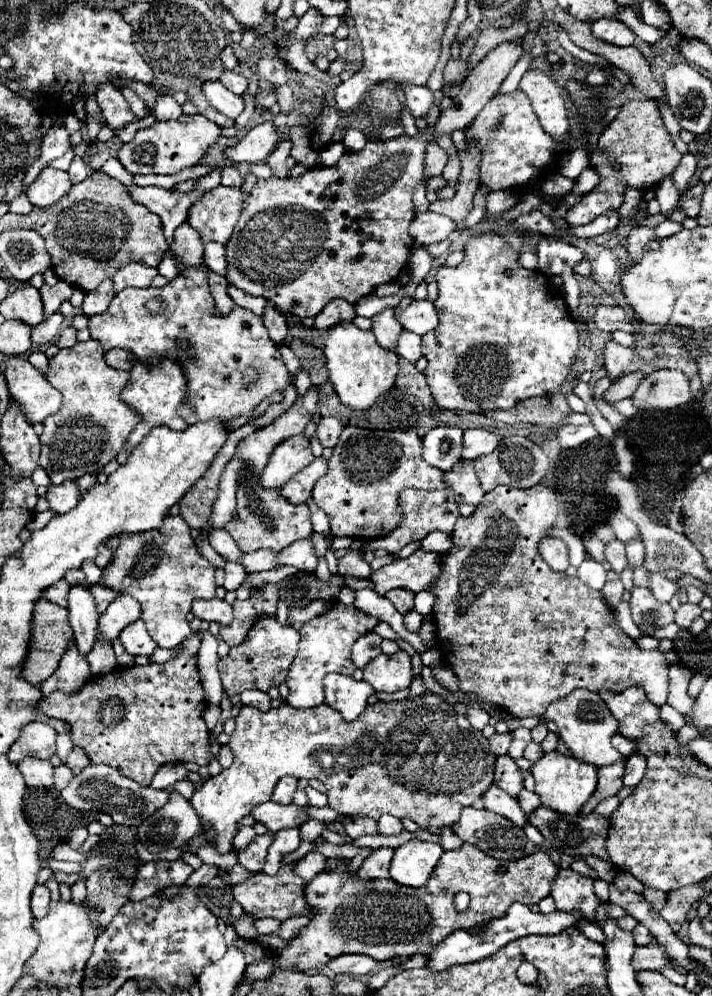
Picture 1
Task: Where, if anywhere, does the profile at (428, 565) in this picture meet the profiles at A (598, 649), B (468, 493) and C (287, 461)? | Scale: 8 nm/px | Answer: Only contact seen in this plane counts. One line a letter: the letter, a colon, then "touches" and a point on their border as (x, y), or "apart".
A: touches (438, 572)
B: apart
C: apart

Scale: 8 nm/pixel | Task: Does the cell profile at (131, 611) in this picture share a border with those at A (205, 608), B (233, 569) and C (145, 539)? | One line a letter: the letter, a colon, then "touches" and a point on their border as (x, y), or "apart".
A: apart
B: apart
C: touches (136, 599)

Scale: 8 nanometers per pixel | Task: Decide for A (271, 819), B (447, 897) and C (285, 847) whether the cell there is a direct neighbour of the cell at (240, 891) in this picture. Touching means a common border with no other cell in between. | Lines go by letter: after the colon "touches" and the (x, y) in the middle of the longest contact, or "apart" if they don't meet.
A: apart
B: touches (305, 897)
C: touches (272, 874)

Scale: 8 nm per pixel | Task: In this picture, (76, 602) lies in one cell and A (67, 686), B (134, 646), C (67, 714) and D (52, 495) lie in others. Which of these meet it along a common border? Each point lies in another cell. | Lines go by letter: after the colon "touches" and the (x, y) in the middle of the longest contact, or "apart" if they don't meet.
A: touches (79, 651)
B: apart
C: apart
D: apart

